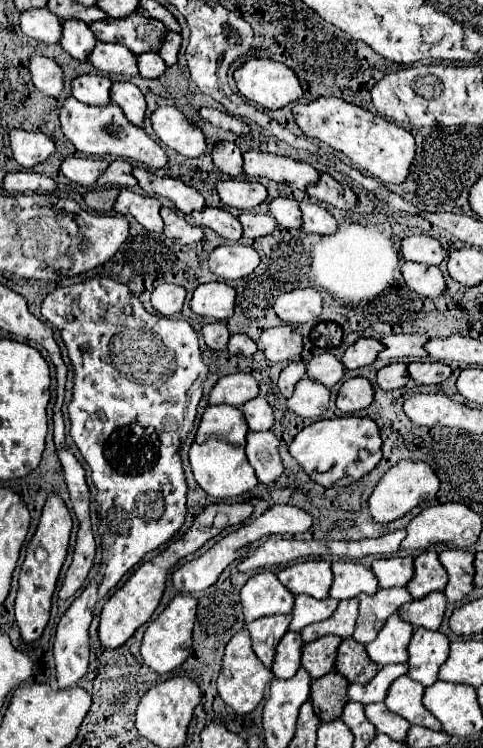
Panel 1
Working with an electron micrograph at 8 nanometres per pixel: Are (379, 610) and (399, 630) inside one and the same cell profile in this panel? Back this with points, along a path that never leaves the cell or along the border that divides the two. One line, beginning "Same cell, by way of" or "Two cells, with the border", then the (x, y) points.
Two cells, with the border (365, 646), (376, 639), (382, 627), (390, 618), (390, 615), (397, 613)

